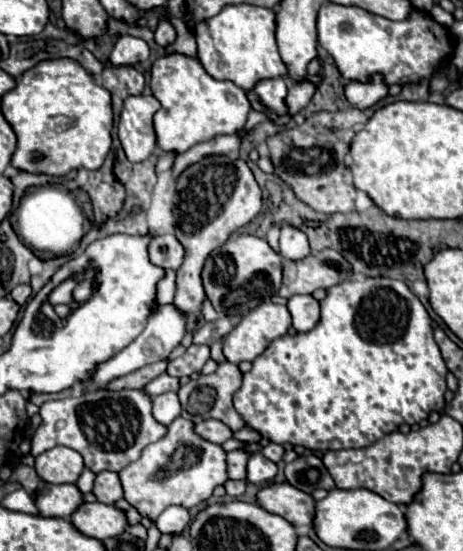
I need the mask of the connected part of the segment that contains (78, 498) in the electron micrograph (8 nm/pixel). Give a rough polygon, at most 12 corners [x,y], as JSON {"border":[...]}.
{"border":[[41,481],[37,509],[67,519],[83,503],[73,483]]}

